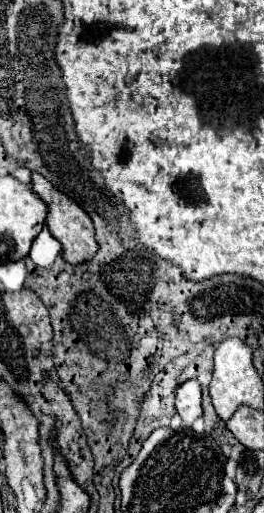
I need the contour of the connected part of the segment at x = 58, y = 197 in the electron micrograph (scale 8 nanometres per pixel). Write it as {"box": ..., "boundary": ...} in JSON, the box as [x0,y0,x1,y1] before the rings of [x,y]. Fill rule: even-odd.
{"box":[33,173,97,265],"boundary":[[[33,173],[33,191],[45,201],[45,205],[49,209],[49,213],[47,213],[47,227],[53,233],[53,237],[61,241],[61,245],[63,245],[63,253],[61,253],[63,259],[67,263],[71,263],[71,265],[87,263],[97,253],[97,241],[95,241],[95,231],[93,231],[91,217],[73,199],[69,199],[59,189],[55,189],[39,173]]]}

